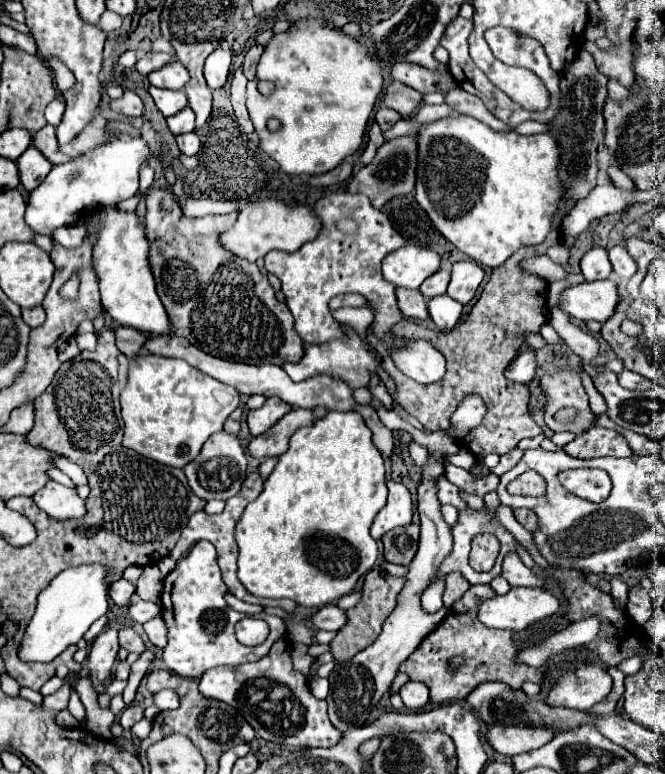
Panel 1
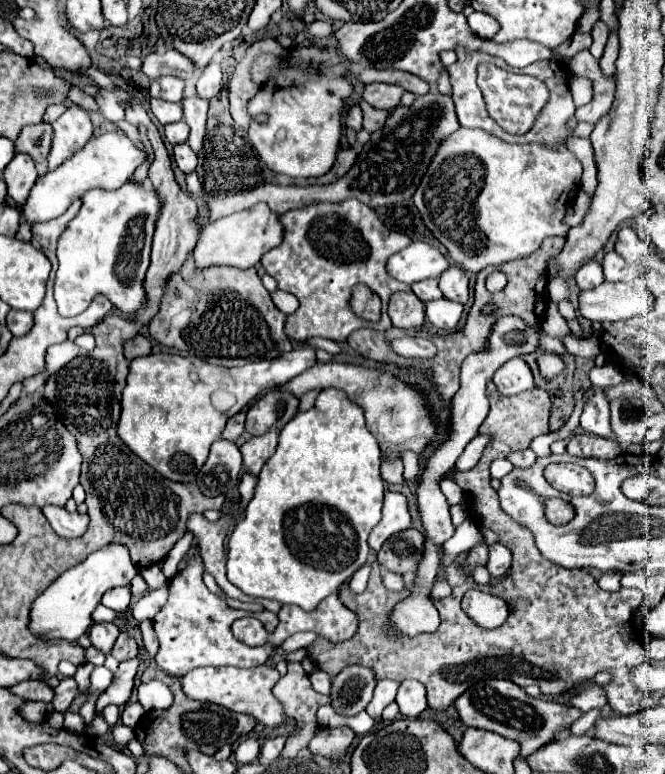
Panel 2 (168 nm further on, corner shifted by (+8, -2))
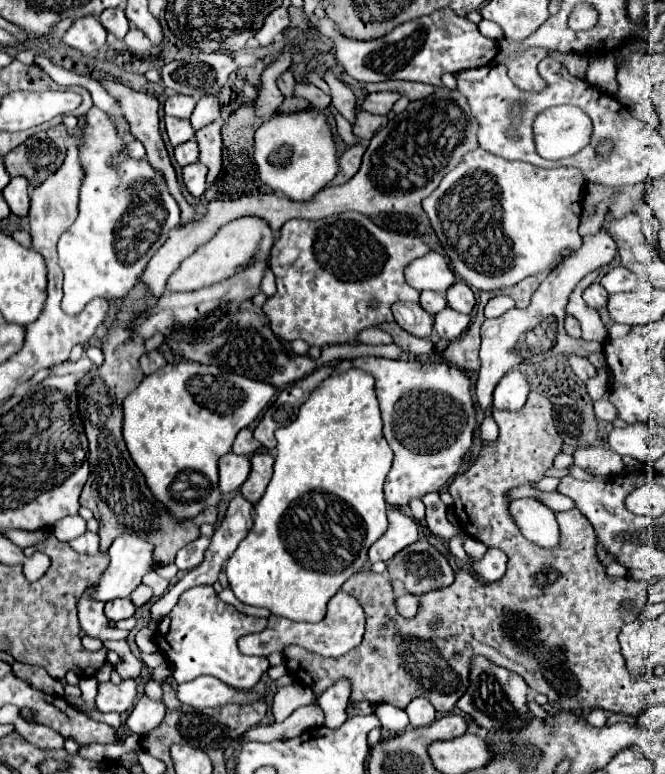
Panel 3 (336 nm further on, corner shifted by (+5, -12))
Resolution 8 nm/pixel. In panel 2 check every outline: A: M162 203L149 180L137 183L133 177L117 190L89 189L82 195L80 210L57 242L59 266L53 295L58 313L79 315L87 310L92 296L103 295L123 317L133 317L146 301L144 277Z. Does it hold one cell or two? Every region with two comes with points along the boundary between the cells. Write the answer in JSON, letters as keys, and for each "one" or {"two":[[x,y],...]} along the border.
{"A":"one"}

